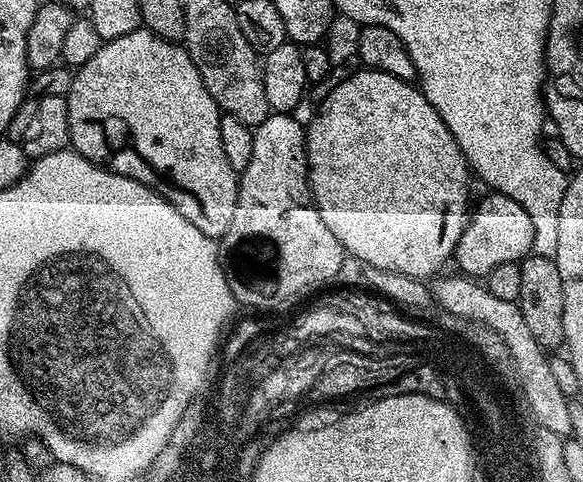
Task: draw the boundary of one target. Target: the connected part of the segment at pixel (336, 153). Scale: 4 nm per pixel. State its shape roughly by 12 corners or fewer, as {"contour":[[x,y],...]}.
{"contour":[[360,68],[307,176],[344,254],[431,279],[469,166],[412,82]]}

